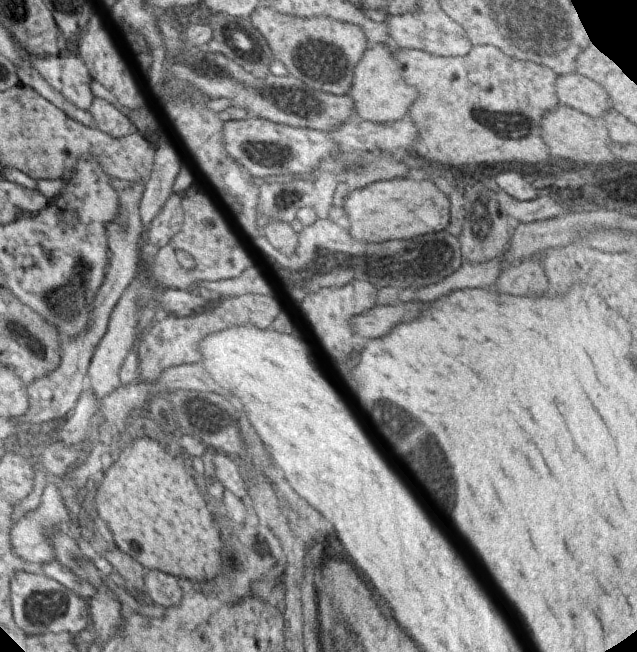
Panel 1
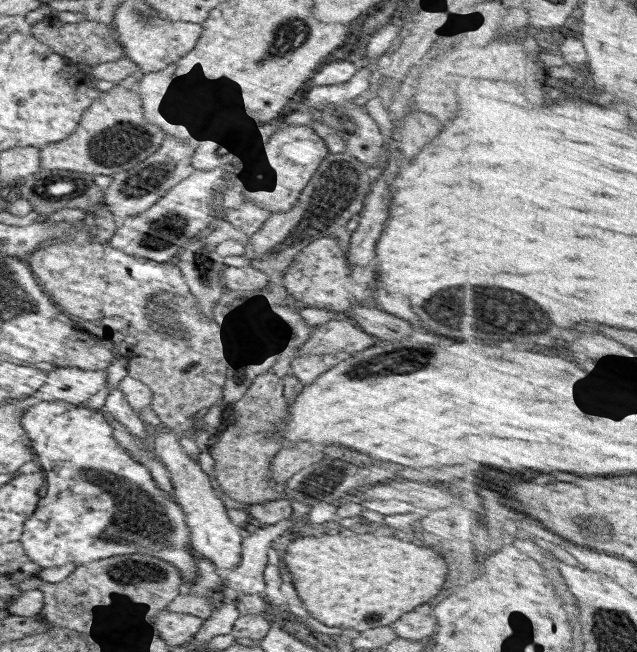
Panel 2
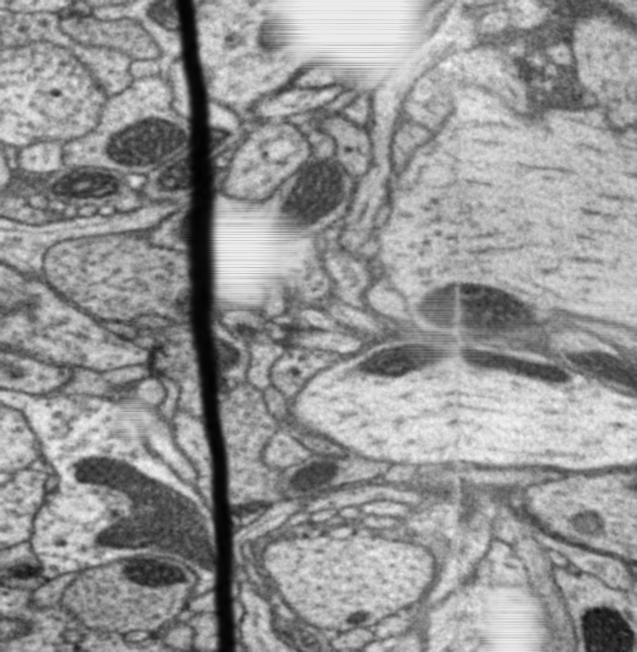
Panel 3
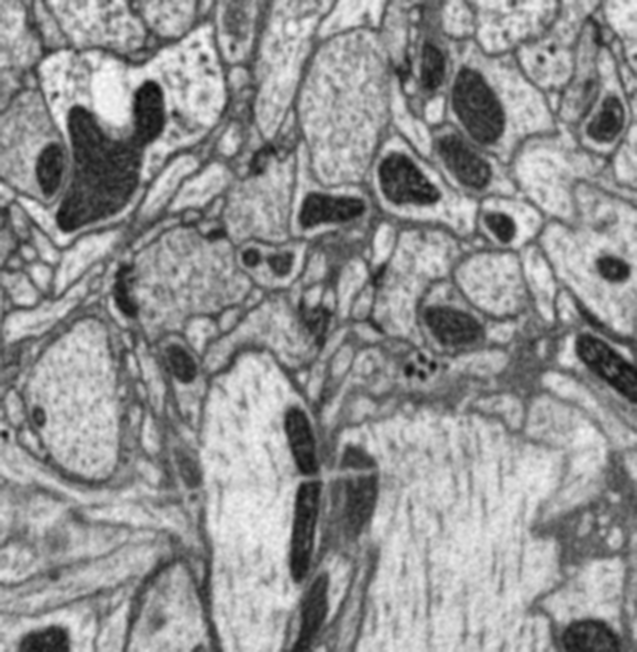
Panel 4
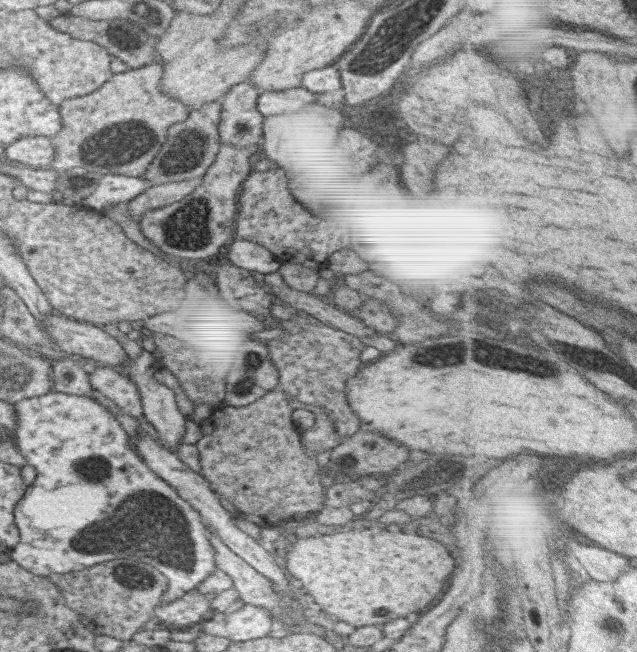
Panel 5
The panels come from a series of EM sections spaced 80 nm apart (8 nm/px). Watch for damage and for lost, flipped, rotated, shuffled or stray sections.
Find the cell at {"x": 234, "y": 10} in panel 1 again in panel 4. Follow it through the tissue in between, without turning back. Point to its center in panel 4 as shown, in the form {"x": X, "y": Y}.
{"x": 456, "y": 18}

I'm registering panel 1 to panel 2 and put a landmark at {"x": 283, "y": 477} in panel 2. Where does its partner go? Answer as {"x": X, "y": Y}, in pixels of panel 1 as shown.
{"x": 194, "y": 385}

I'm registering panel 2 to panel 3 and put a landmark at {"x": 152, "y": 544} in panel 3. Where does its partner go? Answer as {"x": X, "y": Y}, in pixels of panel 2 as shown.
{"x": 132, "y": 546}

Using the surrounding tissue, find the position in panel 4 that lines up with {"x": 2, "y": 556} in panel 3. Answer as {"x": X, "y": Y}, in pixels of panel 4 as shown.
{"x": 53, "y": 24}

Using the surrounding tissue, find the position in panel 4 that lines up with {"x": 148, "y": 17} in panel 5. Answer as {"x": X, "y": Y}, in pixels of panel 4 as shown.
{"x": 607, "y": 123}

